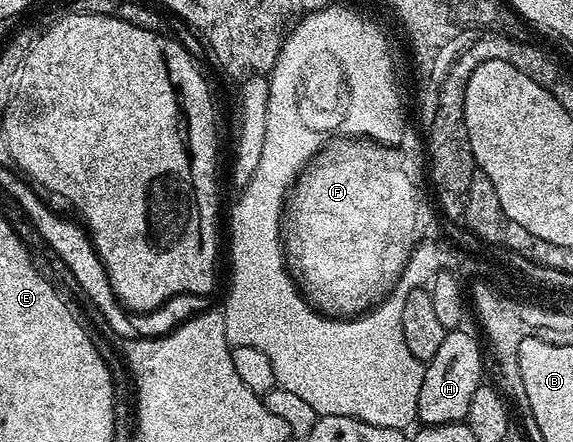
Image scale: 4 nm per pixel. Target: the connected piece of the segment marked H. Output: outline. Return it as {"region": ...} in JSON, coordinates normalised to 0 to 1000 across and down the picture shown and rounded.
{"region":[[[815,747],[780,749],[768,792],[742,817],[733,873],[733,910],[728,948],[738,962],[796,959],[812,952],[824,891],[845,867],[841,851],[841,787],[834,769]]]}

